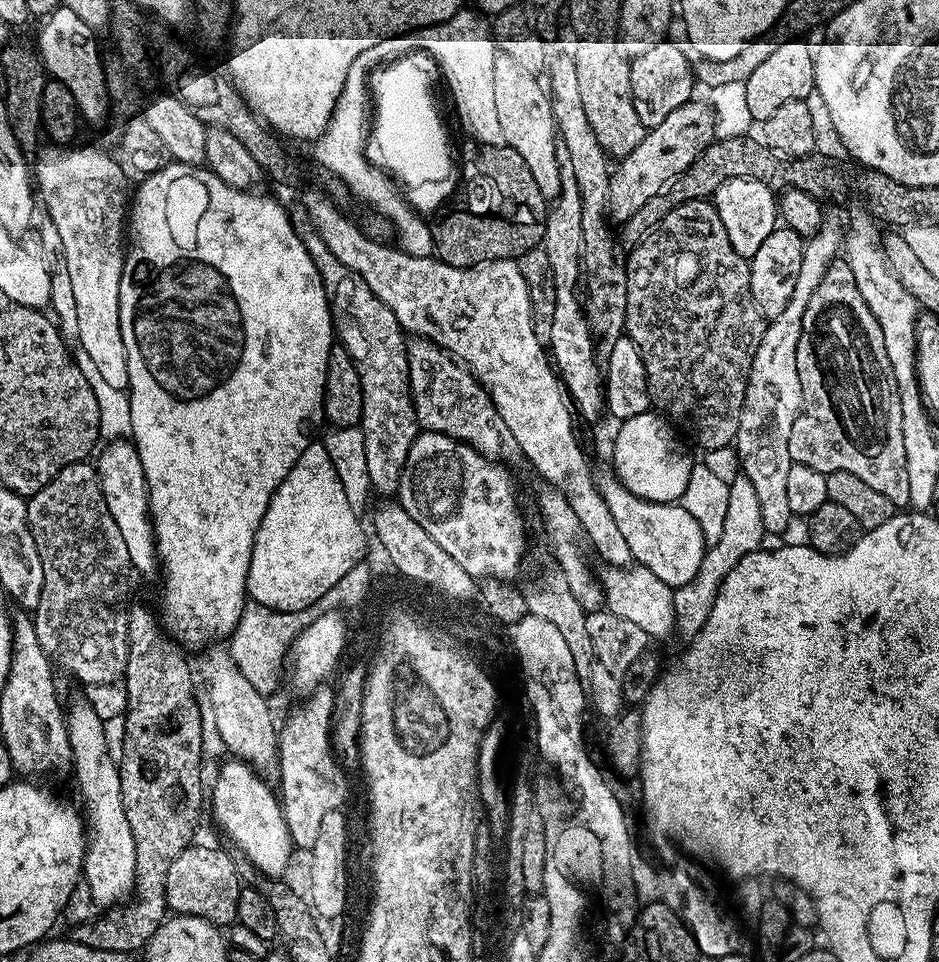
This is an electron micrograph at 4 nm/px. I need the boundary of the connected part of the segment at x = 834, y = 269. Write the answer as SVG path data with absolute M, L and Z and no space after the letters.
M833 262L826 270L822 282L818 282L818 290L814 290L810 298L810 306L806 306L806 314L802 318L802 334L798 338L796 361L798 382L802 382L804 406L790 430L790 458L793 464L810 466L825 474L846 470L846 474L854 474L857 478L862 478L862 482L874 486L874 490L882 490L882 494L886 494L886 498L890 498L894 506L907 505L910 496L910 478L906 475L906 445L902 438L902 402L898 402L898 382L894 382L894 370L890 370L886 342L882 340L882 326L878 326L878 318L874 318L870 306L866 306L866 298L862 298L862 290L854 280L854 270L850 270L847 262Z

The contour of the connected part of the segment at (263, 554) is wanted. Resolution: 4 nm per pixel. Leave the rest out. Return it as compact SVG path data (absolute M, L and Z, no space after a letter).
M322 442L308 444L306 450L302 450L298 462L294 462L290 474L286 474L286 478L278 486L274 498L270 498L270 506L262 518L260 529L254 538L254 546L252 547L252 553L250 554L247 595L251 597L251 599L261 603L262 606L270 607L282 612L302 610L303 608L318 602L318 600L322 598L322 596L326 594L336 582L341 581L342 576L346 574L348 570L365 559L364 528L360 525L360 520L356 516L359 516L357 509L350 506L350 501L346 498L346 490L342 490L342 482L338 482L338 473L334 470L334 462L330 462L330 454L326 454L326 446Z

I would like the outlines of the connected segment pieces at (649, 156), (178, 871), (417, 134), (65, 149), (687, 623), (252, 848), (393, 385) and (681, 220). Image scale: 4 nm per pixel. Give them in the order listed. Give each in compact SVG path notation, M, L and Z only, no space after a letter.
M693 98L663 120L658 126L645 131L642 142L634 146L630 154L611 169L608 178L608 215L613 221L623 222L637 213L646 200L651 198L670 182L682 174L712 142L717 139L715 118L711 103Z
M201 842L184 848L166 874L166 902L173 913L197 916L217 926L228 926L236 920L242 881L235 870L236 860L220 848L207 848Z
M392 64L392 68L384 68L384 72L376 72L376 100L380 100L380 116L376 116L376 136L372 136L372 160L380 160L380 164L388 164L388 175L400 172L395 181L401 189L410 188L422 180L440 180L446 172L454 167L452 148L448 145L448 132L444 129L444 120L436 109L433 88L424 88L424 76L412 68L412 64Z
M48 146L44 153L39 153L40 161L34 164L34 184L38 189L38 196L44 199L43 211L48 213L54 225L58 228L59 237L62 238L62 245L66 256L67 269L70 270L71 285L74 286L75 305L78 308L78 347L84 351L83 355L102 373L114 390L125 390L128 388L128 359L126 358L126 346L122 338L122 326L120 325L120 283L124 273L124 253L126 251L126 213L130 208L130 181L122 174L115 155L99 152L96 148L72 148L73 146Z
M736 474L736 477L731 477L728 485L728 505L726 506L726 522L722 525L722 538L705 551L695 580L675 589L672 594L676 619L675 631L681 632L685 636L685 641L690 642L694 639L702 630L702 626L706 624L710 606L714 604L714 598L726 574L739 560L746 558L746 554L757 551L765 543L764 539L766 539L766 533L762 522L761 507L758 506L758 494L755 493L754 486L750 486L750 478Z
M240 766L244 768L228 768L225 770L224 773L221 774L220 777L216 780L216 816L218 819L220 819L220 824L222 827L225 828L226 831L228 831L228 836L232 840L237 840L238 843L241 844L242 847L245 848L245 853L251 854L253 857L259 858L258 856L268 856L271 854L271 852L280 852L289 847L290 839L288 837L288 826L286 824L286 818L284 817L284 809L280 802L280 797L277 795L277 793L274 791L273 785L272 788L267 779L265 779L264 776L262 776L259 772L253 770L251 767L248 766Z
M311 226L305 228L306 230L303 229L302 232L304 245L310 258L314 258L314 266L318 266L318 274L324 283L332 315L332 331L339 347L346 349L350 354L350 358L358 370L358 378L362 382L362 418L358 426L366 438L366 470L370 470L372 491L376 494L381 492L384 498L388 498L391 497L388 496L391 492L393 495L400 491L400 475L404 469L406 454L410 450L414 438L418 435L418 425L412 405L412 391L408 385L406 332L401 328L398 318L394 318L394 310L390 310L390 306L386 306L386 302L377 298L374 290L370 290L370 286L366 286L363 278L354 274L354 270L342 266L342 262L338 262L338 258L334 258L334 254L330 254L330 246L326 246L326 242L322 242L316 229Z
M707 199L688 201L684 205L678 205L676 209L670 210L662 218L660 224L642 238L640 244L629 251L626 257L628 260L626 259L626 322L624 323L624 332L636 344L642 362L645 364L646 382L648 383L651 403L681 433L689 432L702 447L724 448L727 444L729 447L736 439L740 411L744 405L744 395L754 362L754 354L762 342L762 334L766 327L766 317L756 307L752 297L749 261L740 256L738 250L734 250L734 246L730 246L730 234L726 234L726 226L722 226L715 203L709 202Z

